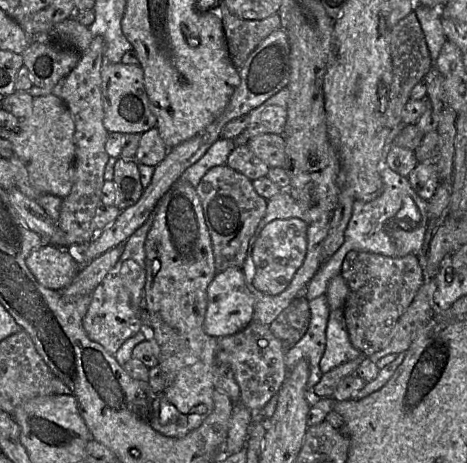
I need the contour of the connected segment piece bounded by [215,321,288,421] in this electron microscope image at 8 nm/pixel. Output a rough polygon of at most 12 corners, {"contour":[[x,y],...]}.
{"contour":[[253,321],[216,339],[253,421],[288,374],[283,346]]}

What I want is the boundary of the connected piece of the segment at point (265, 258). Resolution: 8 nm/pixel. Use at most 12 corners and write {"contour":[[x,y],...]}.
{"contour":[[276,219],[252,249],[253,285],[284,292],[307,252],[307,224]]}

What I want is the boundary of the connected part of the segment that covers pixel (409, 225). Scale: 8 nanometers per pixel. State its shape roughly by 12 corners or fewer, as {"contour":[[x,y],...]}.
{"contour":[[385,163],[383,191],[355,201],[344,242],[303,291],[325,295],[350,251],[419,256],[428,201]]}

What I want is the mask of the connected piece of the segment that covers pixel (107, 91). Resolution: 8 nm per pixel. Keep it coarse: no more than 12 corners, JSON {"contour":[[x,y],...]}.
{"contour":[[140,65],[101,67],[109,133],[156,127]]}

